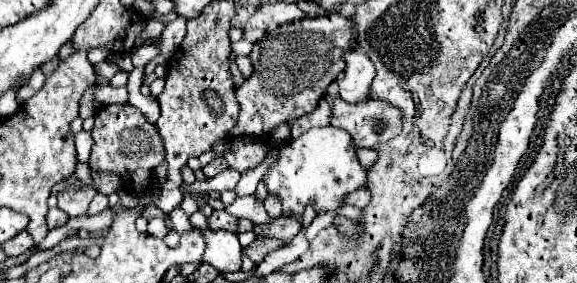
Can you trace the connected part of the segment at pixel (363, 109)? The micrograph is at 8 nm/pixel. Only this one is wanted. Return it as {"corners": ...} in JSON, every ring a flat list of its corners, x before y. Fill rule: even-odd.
{"corners":[[369,98,359,104,335,100,331,126,349,132,359,148,375,148,377,144,401,134,403,118,401,110,385,100]]}

